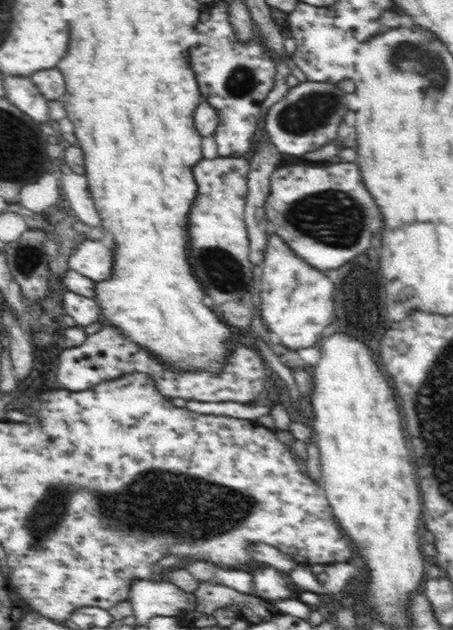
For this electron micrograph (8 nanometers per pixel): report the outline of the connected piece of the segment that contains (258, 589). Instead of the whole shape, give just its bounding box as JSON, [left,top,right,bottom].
[252,565,293,603]

